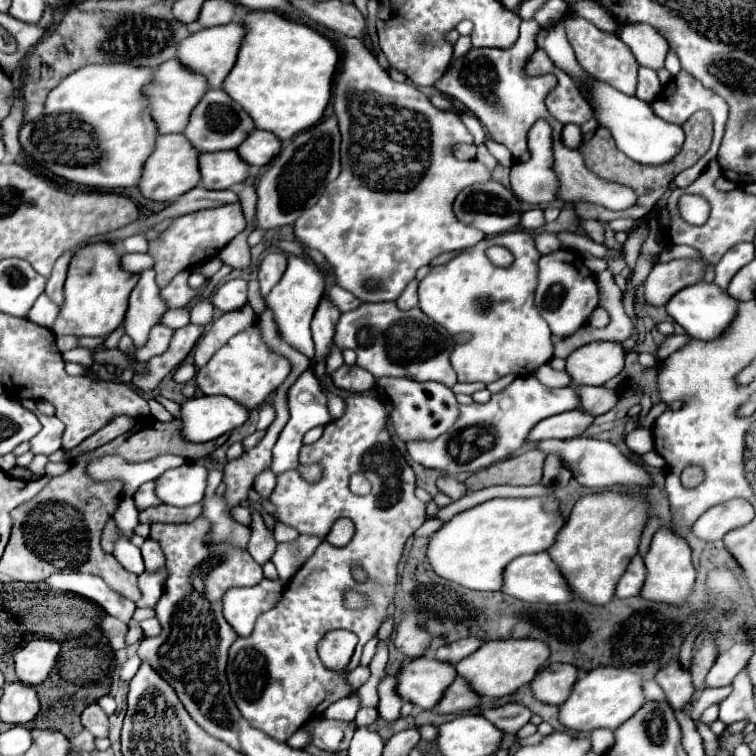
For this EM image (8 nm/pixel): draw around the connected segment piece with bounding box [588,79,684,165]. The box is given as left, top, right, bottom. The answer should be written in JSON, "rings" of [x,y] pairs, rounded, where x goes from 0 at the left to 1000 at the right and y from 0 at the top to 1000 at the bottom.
{"rings":[[[786,104],[778,115],[778,134],[788,147],[788,160],[796,168],[807,171],[817,197],[828,202],[836,213],[847,218],[878,218],[889,213],[902,197],[902,189],[905,189],[902,168],[892,163],[881,163],[878,157],[868,155],[862,149],[860,136],[844,134],[841,128],[831,128],[791,104]]]}

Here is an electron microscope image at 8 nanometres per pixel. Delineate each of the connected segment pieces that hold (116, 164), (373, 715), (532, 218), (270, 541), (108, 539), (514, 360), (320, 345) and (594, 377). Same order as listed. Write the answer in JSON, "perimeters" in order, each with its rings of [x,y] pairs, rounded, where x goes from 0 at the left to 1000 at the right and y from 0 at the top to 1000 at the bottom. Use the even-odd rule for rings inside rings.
{"perimeters":[[[[169,83],[114,86],[111,91],[103,91],[63,123],[56,155],[45,163],[32,163],[26,168],[24,184],[32,202],[40,210],[50,213],[56,221],[63,221],[74,234],[82,234],[103,245],[135,247],[135,250],[180,245],[188,229],[188,218],[193,208],[201,202],[206,187],[206,165],[198,155],[198,147],[193,144],[188,126],[188,115],[198,104],[201,104],[201,91],[188,91]]],[[[476,938],[474,946],[471,946],[471,962],[487,962],[497,951],[500,951],[497,938]]],[[[701,276],[701,279],[693,279],[690,282],[690,290],[688,290],[688,300],[690,303],[698,303],[698,306],[704,306],[704,303],[714,303],[714,300],[720,300],[720,279],[717,276]]],[[[336,676],[336,689],[331,694],[331,716],[328,716],[328,731],[333,739],[339,739],[344,747],[360,739],[360,731],[365,729],[368,716],[362,713],[362,702],[352,697],[347,681]]],[[[146,687],[146,689],[140,692],[140,697],[138,697],[138,702],[135,702],[135,716],[132,716],[132,721],[135,721],[135,726],[138,726],[140,731],[148,729],[148,718],[151,718],[151,713],[153,713],[153,705],[156,705],[153,692]]],[[[683,303],[638,316],[590,351],[571,353],[556,372],[553,406],[598,443],[622,440],[619,451],[603,454],[595,472],[606,504],[648,507],[672,493],[688,499],[704,496],[714,483],[730,475],[730,440],[706,403],[712,343],[714,335],[706,327],[706,313],[698,306]],[[651,324],[675,329],[683,345],[672,356],[651,351],[643,340],[643,329]]],[[[429,390],[415,414],[415,422],[413,422],[413,446],[415,446],[415,456],[418,456],[415,480],[421,475],[431,475],[437,456],[439,456],[439,443],[442,443],[447,419],[450,419],[450,411],[444,411],[444,403],[439,403],[434,390]]],[[[783,451],[749,475],[749,491],[762,509],[802,509],[825,488],[825,462],[817,451]]]]}

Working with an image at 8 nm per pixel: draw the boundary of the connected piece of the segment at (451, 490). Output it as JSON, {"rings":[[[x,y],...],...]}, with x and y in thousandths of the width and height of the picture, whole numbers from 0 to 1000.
{"rings":[[[582,631],[582,634],[577,636],[577,642],[579,642],[579,647],[582,647],[587,655],[593,655],[598,663],[606,663],[608,657],[614,657],[614,655],[619,652],[616,639],[603,636],[601,631]]]}

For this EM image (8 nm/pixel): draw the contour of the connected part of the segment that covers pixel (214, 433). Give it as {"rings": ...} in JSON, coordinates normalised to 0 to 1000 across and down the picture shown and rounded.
{"rings":[[[296,522],[254,525],[238,536],[238,573],[246,583],[280,583],[328,554],[328,541]]]}

